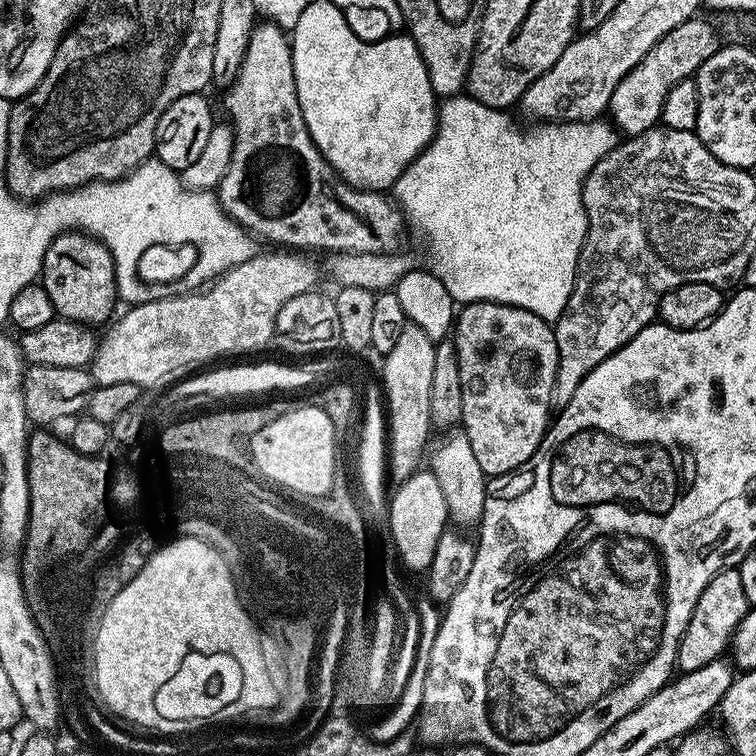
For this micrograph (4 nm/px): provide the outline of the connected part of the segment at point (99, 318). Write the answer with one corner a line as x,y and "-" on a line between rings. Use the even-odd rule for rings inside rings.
75,230
61,232
58,238
54,238
54,242
50,242
50,246
44,255
42,283
46,294
50,294
50,302
54,302
54,310
59,319
73,320
89,326
97,326
96,324
104,326
113,319
114,313
117,311
118,297
116,294
114,258
101,240
97,240
95,236
89,236
87,232

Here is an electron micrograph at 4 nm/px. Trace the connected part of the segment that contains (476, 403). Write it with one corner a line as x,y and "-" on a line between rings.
476,300
459,309
454,321
454,343
462,374
462,431
485,477
507,477
536,453
554,416
552,391
558,370
556,329
549,321
538,318
538,314
530,314
530,310
499,304
496,300

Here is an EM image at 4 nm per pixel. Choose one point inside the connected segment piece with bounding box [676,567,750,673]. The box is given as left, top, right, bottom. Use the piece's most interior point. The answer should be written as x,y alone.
721,607

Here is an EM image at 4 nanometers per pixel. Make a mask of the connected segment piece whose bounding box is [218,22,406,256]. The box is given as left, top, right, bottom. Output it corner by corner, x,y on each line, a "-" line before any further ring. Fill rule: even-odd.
276,22
257,23
236,81
223,96
224,108
229,116
227,119
236,141
230,166
222,178
218,192
220,204
231,220
248,229
253,237
261,241
269,240
272,243
269,245
283,246
288,250
325,248
325,253
328,254
369,252
379,256
401,251
400,243
404,240
406,221
400,205
383,192
367,192
350,187
333,170
330,162
322,158
318,146
314,146
310,130
306,130
306,118
302,118
302,106
298,106
292,46
285,29
283,32

